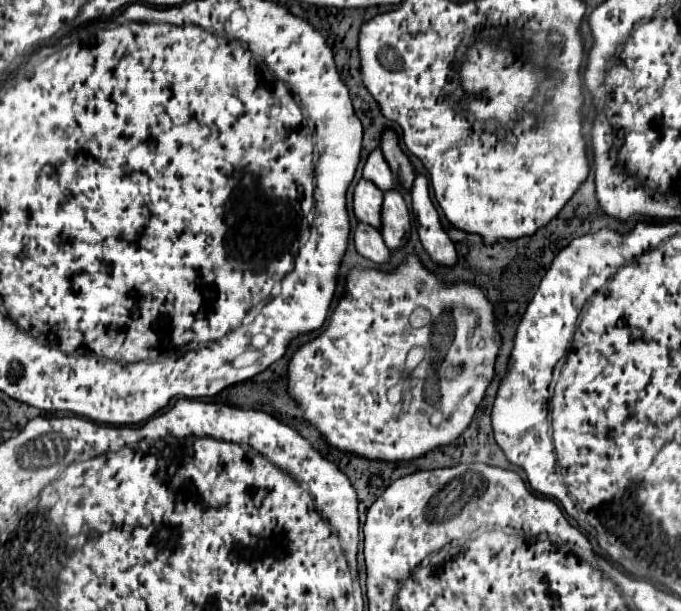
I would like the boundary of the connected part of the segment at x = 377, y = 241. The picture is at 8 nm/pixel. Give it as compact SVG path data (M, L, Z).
M358 223L356 233L354 233L354 243L356 243L356 251L370 259L376 265L384 265L390 261L390 249L386 247L382 235L374 229L368 227L366 223Z

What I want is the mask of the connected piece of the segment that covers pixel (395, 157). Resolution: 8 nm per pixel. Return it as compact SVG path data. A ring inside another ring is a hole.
M386 131L384 137L382 137L382 155L390 167L390 171L394 173L394 177L398 179L398 183L410 191L412 189L412 183L414 183L414 169L408 161L408 157L402 153L402 149L398 147L398 139L396 139L396 133L394 131Z

